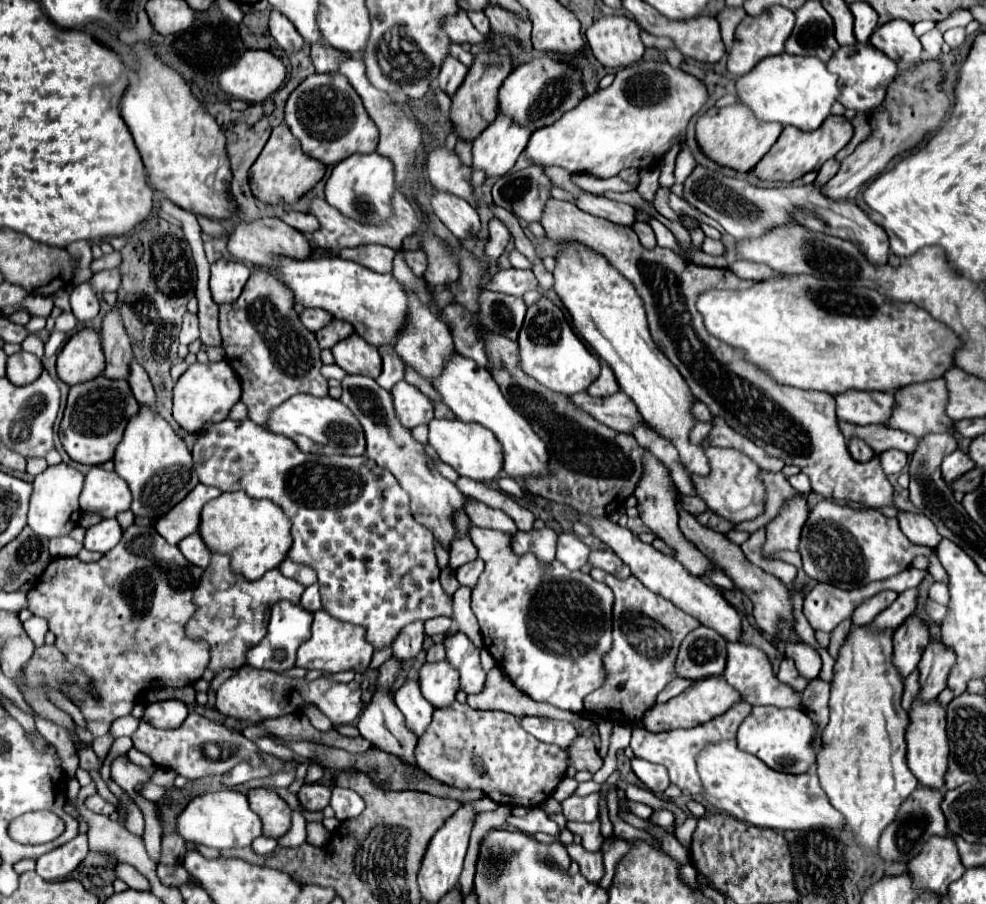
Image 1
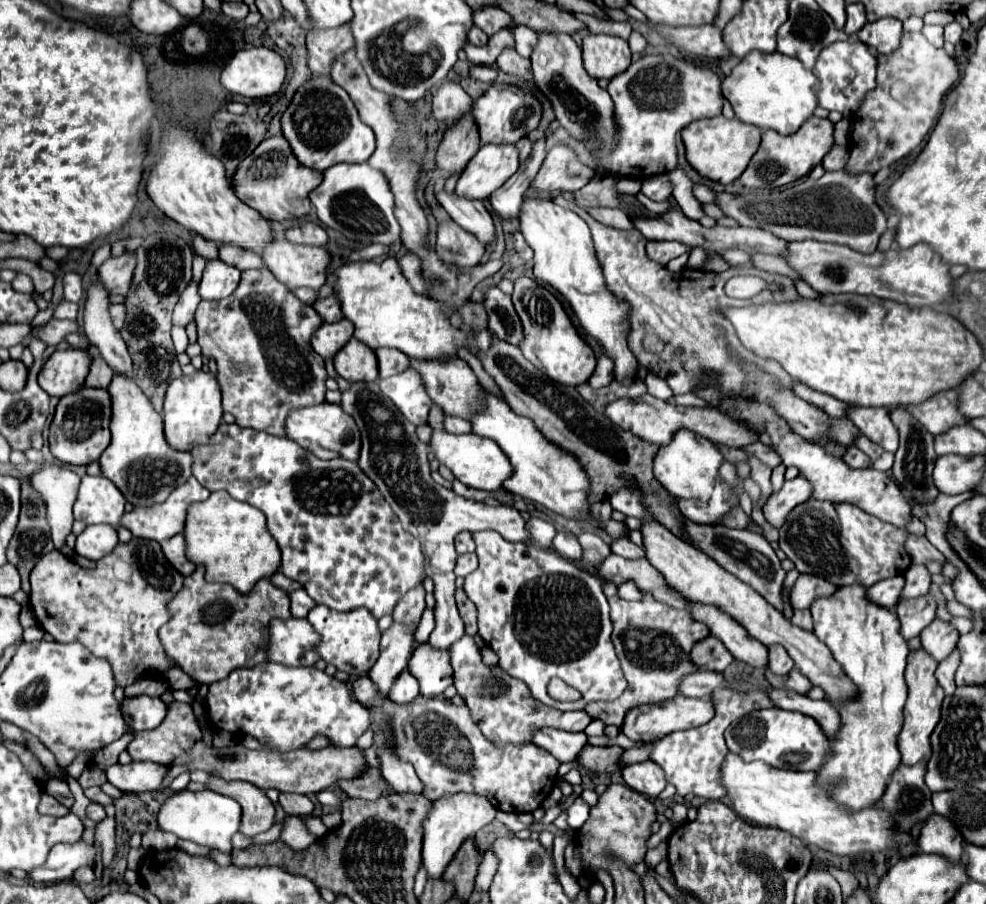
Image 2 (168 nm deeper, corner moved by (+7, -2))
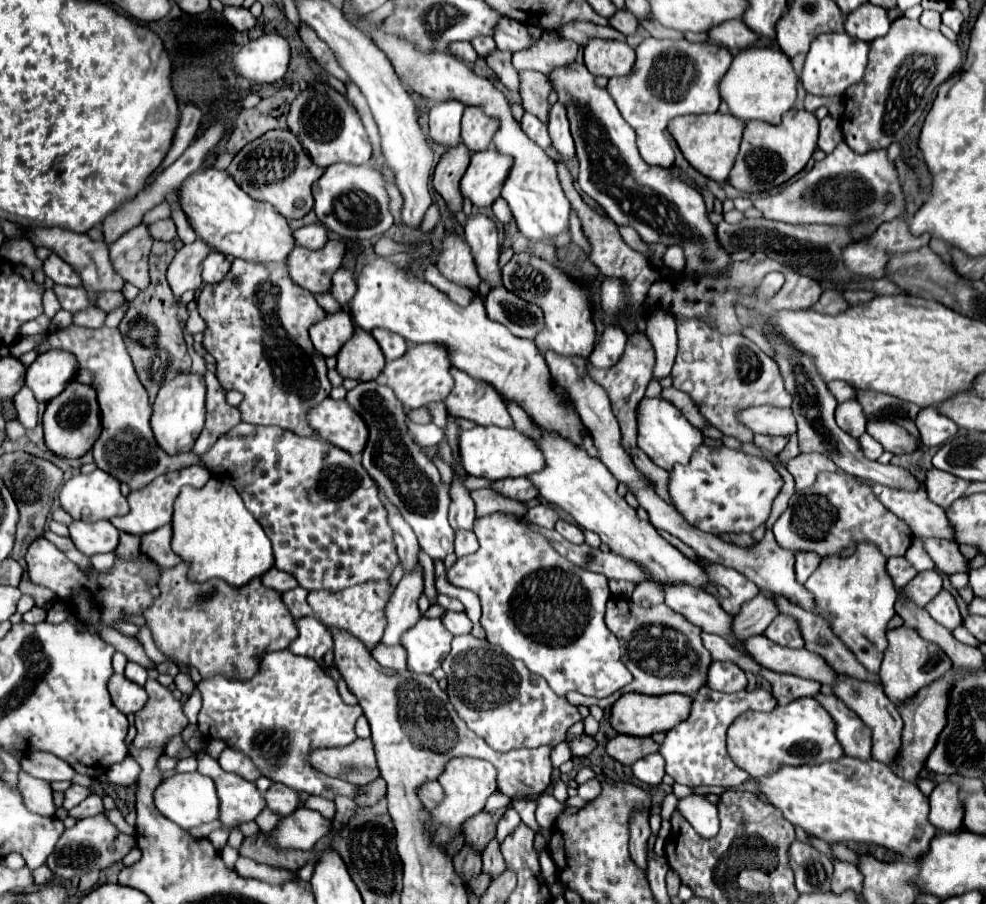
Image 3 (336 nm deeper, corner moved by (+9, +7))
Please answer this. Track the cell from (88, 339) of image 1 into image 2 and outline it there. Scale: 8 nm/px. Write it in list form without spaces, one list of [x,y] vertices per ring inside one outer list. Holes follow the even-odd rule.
[[[71,347],[65,351],[55,351],[41,367],[37,381],[45,393],[61,399],[83,387],[89,373],[89,365],[91,359],[87,351]]]

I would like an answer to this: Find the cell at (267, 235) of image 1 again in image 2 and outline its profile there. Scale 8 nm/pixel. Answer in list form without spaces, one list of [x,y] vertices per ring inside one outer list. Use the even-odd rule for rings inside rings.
[[[283,235],[265,249],[267,269],[289,289],[311,287],[319,289],[327,281],[331,255],[325,247],[293,245]]]

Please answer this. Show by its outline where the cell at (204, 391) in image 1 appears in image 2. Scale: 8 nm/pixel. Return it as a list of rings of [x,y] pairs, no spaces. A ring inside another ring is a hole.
[[[197,371],[195,375],[183,375],[167,387],[165,407],[163,407],[163,421],[165,421],[165,441],[175,451],[191,451],[195,445],[201,445],[215,433],[223,417],[221,407],[221,391],[217,385],[215,375]]]

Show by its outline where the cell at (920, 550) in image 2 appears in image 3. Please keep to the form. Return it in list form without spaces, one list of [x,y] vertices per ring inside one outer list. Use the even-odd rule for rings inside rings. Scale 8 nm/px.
[[[921,538],[921,542],[939,572],[943,574],[967,572],[967,560],[961,556],[957,542],[941,538]]]

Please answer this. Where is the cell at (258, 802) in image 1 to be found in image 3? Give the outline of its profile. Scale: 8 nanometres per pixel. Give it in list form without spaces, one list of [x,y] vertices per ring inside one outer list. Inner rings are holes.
[[[207,752],[199,756],[199,772],[203,776],[213,778],[217,786],[217,796],[221,800],[221,816],[219,820],[235,828],[243,822],[255,820],[257,814],[267,806],[263,794],[257,790],[257,786],[249,780],[245,780],[239,774],[225,772],[217,760],[213,760]]]

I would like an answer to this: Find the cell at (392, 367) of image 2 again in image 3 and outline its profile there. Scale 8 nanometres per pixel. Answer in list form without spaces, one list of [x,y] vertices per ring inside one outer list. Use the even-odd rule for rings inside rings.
[[[375,328],[375,330],[371,332],[371,336],[379,342],[379,346],[381,346],[381,350],[383,350],[383,354],[385,354],[387,360],[397,360],[397,358],[401,358],[401,356],[405,354],[405,350],[407,350],[405,340],[401,340],[401,336],[397,336],[397,334],[393,334],[393,332],[385,332],[385,330]]]

